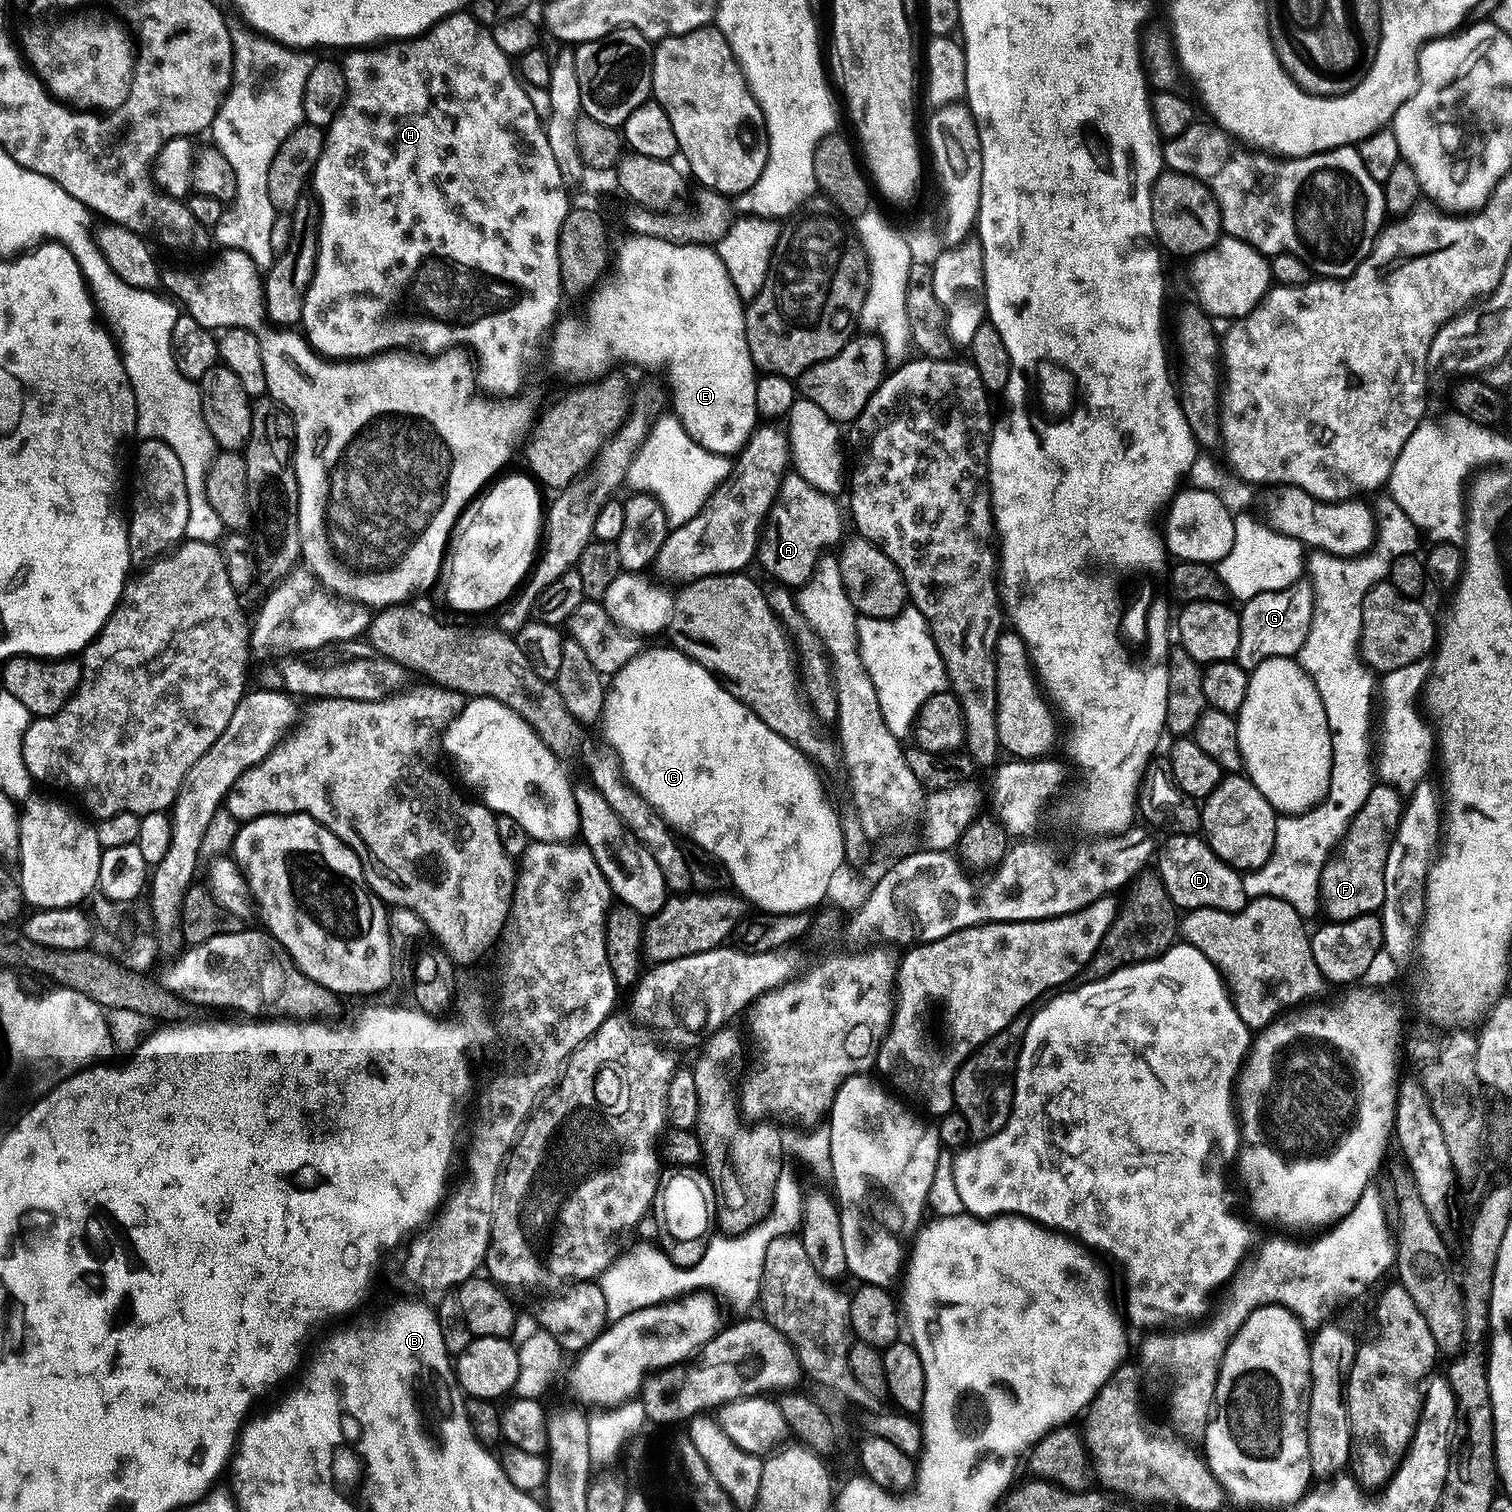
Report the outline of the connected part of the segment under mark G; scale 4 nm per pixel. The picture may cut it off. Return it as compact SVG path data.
M1297 582L1277 592L1260 593L1243 601L1239 613L1240 641L1236 651L1236 663L1251 670L1270 658L1295 657L1302 642L1306 642L1306 634L1310 630L1312 585L1308 582Z

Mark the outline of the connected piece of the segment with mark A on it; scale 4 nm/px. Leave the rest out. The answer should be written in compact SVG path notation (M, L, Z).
M795 470L785 471L777 490L776 498L772 503L766 517L766 523L759 530L759 540L756 542L755 559L770 575L784 584L799 586L812 577L812 571L816 568L816 562L820 559L827 544L839 545L840 536L840 512L836 509L837 502L827 495L819 492L814 486L808 484L805 478L799 476Z

